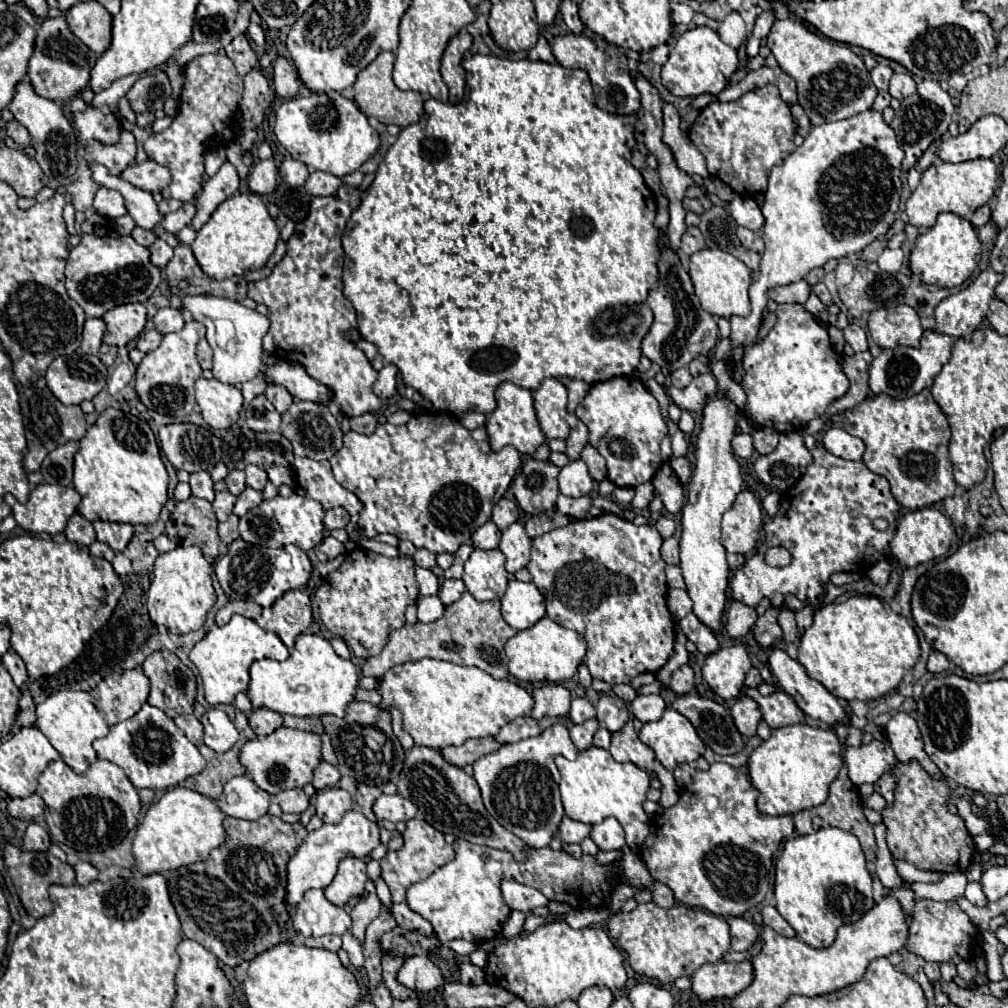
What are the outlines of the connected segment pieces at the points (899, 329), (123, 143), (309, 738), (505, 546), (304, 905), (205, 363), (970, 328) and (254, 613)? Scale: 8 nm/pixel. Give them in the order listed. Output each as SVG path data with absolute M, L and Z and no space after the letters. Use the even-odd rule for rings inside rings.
M907 305L879 309L869 315L869 333L881 349L919 347L923 335L919 315Z
M121 131L121 141L115 147L91 147L91 159L95 163L103 163L109 171L115 171L115 175L123 173L133 161L135 161L135 137L131 131Z
M279 727L267 737L259 737L255 741L247 741L239 755L241 765L253 777L253 781L265 789L269 795L277 795L287 789L301 789L311 781L313 769L321 761L321 739L315 733L297 731Z
M513 523L511 527L507 527L501 535L499 549L507 557L505 569L509 573L523 569L529 563L529 549L531 549L531 539L527 537L525 527L521 523Z
M309 889L303 897L303 901L299 903L295 915L291 917L291 925L293 929L303 935L303 937L321 937L321 935L327 935L327 933L333 933L333 935L343 935L349 927L351 927L351 917L349 913L343 909L343 907L337 907L333 905L323 889Z
M201 339L199 345L197 345L197 359L199 359L199 365L201 365L203 369L211 369L211 357L213 357L213 351L211 351L209 343L207 343L205 339Z
M987 269L987 271L983 271L969 287L965 287L965 289L961 289L959 293L949 295L947 299L943 299L943 301L937 305L935 313L933 313L933 319L935 319L933 331L935 331L935 333L941 333L941 335L949 335L949 337L955 339L955 341L957 341L957 339L969 341L971 335L973 335L973 331L975 331L975 329L981 325L981 321L985 319L987 309L989 309L989 301L993 299L995 287L997 287L997 283L999 283L1001 279L1003 279L1003 275Z
M229 601L223 609L217 611L217 625L225 625L235 613L249 617L249 619L259 619L261 617L261 607L253 601Z

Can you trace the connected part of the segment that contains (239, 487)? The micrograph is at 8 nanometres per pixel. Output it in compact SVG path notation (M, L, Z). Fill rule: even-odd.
M231 471L227 477L225 477L225 483L227 483L227 489L233 493L233 495L239 495L247 485L245 485L245 473L243 471Z

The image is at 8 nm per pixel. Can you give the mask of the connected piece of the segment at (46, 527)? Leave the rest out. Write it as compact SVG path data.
M39 483L27 503L19 503L13 495L5 495L5 501L13 509L17 525L31 533L57 535L65 529L69 517L77 511L81 495L73 487L59 487Z

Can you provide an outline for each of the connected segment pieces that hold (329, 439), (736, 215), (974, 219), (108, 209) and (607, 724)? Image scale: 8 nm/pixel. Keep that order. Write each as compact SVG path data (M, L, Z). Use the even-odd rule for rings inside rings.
M295 401L283 415L281 415L281 433L293 443L293 453L299 457L309 459L331 459L341 449L341 429L337 419L329 413L329 409L321 403L309 401Z
M735 197L729 203L729 213L737 221L737 225L747 227L751 231L761 231L765 225L765 217L751 197Z
M983 205L983 207L979 207L973 215L971 215L971 225L975 227L975 229L979 229L979 227L983 227L987 221L991 219L991 209L987 207L987 205Z
M101 187L95 195L95 201L93 201L93 207L103 215L103 217L109 217L109 219L117 219L117 217L123 217L127 213L125 209L125 203L123 203L123 197L113 191L113 189L105 189Z
M611 693L601 695L601 699L597 703L597 719L599 719L599 725L611 733L623 729L623 725L629 719L629 711L627 711L625 701L621 701L619 697L615 697Z

